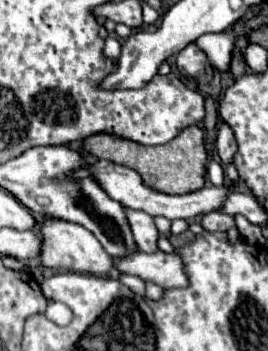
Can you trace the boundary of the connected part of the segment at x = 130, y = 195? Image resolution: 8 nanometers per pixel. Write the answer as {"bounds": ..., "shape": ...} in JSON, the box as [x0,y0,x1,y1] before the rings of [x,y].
{"bounds":[73,160,243,220],"shape":[[[97,160],[93,164],[89,164],[87,168],[83,170],[77,170],[73,174],[75,178],[85,178],[85,176],[93,176],[99,180],[99,184],[105,188],[105,192],[121,202],[123,206],[129,206],[129,208],[137,208],[137,210],[143,210],[151,216],[165,216],[169,220],[175,220],[175,218],[183,218],[183,220],[191,220],[195,218],[197,214],[207,214],[207,212],[213,212],[213,210],[221,210],[223,208],[223,202],[227,198],[227,194],[231,192],[233,186],[239,186],[243,184],[243,180],[239,178],[239,182],[229,182],[227,186],[219,186],[217,190],[205,190],[205,186],[197,192],[189,192],[189,194],[183,194],[183,196],[171,196],[171,194],[163,194],[163,192],[157,192],[153,190],[151,186],[147,186],[141,176],[127,168],[127,166],[119,166],[115,162],[109,162],[109,160]]]}

